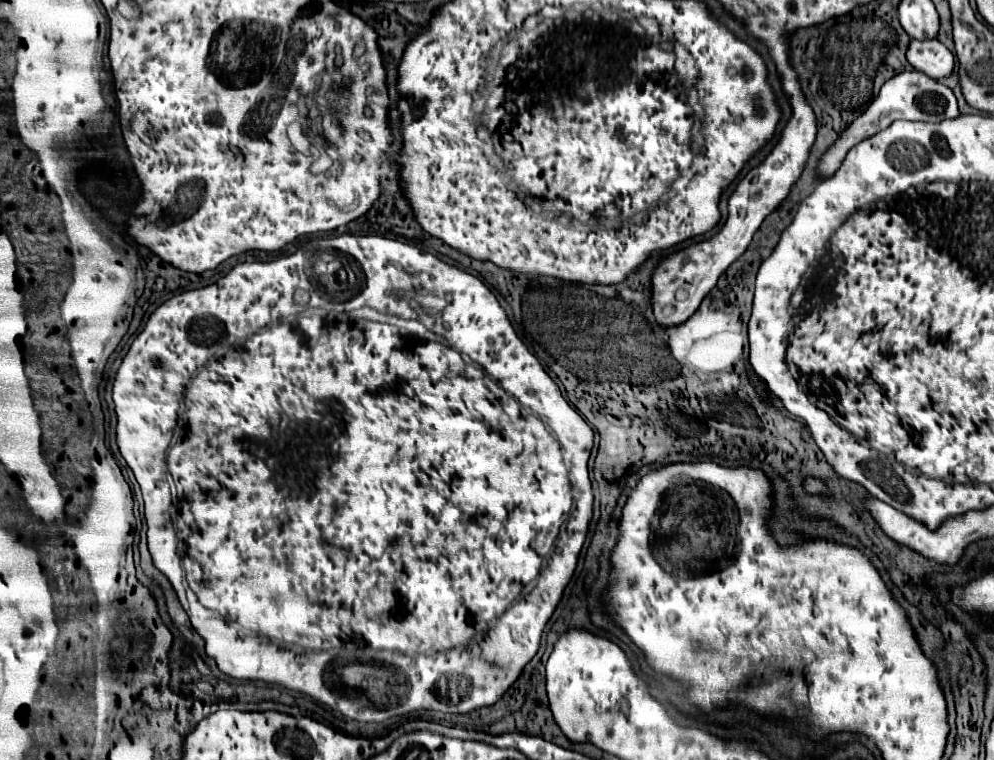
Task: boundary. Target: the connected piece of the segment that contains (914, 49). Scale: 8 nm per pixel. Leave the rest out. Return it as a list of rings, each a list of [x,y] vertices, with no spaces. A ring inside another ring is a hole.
[[[913,39],[907,49],[907,61],[933,79],[947,77],[953,71],[953,53],[937,39]]]

